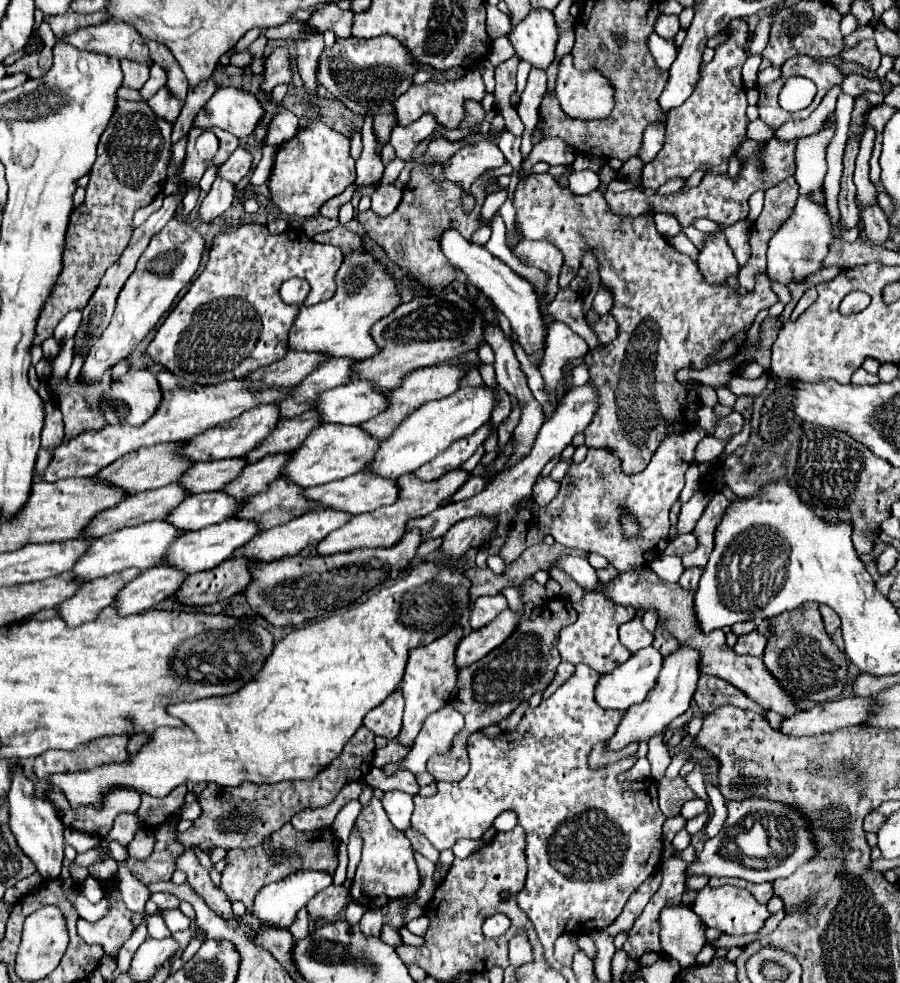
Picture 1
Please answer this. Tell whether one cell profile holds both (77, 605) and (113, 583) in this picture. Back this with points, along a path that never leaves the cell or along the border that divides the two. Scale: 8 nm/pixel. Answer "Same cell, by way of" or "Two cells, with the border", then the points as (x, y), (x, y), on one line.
Same cell, by way of (77, 603)

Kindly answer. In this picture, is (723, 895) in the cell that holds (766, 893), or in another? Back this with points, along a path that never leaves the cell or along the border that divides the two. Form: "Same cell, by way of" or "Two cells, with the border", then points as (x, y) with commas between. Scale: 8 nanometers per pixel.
Two cells, with the border (708, 885), (711, 887), (734, 885), (745, 888), (752, 893), (752, 896), (758, 902), (767, 905)

